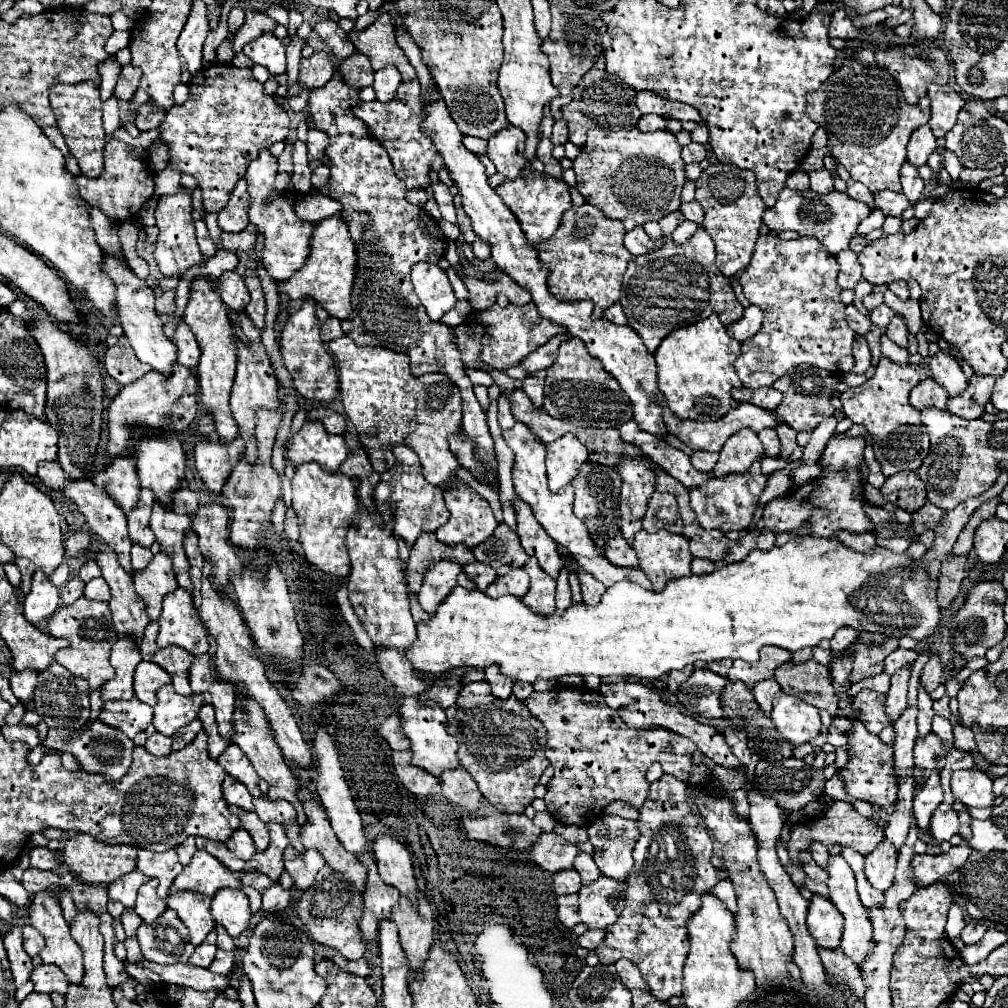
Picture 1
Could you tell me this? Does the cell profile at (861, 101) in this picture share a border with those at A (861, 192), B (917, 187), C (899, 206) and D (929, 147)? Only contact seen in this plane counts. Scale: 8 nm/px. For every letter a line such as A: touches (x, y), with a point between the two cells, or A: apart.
A: touches (863, 184)
B: touches (899, 175)
C: touches (888, 190)
D: touches (910, 138)

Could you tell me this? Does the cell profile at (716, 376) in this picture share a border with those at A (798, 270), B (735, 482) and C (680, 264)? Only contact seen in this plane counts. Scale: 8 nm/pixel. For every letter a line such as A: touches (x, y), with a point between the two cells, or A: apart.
A: touches (734, 365)
B: apart
C: touches (672, 331)

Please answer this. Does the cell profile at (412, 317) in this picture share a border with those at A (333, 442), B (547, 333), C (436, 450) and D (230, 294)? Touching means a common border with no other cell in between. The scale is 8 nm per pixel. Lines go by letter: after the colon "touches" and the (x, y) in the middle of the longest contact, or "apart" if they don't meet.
A: apart
B: touches (457, 347)
C: touches (413, 373)
D: apart

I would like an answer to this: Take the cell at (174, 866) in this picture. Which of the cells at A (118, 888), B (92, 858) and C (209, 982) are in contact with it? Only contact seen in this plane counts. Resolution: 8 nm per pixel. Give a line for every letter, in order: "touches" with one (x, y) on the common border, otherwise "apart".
A: touches (141, 872)
B: touches (136, 858)
C: apart

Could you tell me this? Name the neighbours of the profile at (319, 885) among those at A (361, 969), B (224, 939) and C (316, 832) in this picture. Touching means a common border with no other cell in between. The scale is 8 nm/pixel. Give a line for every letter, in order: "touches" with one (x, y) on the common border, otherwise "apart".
A: touches (348, 959)
B: apart
C: touches (344, 877)

